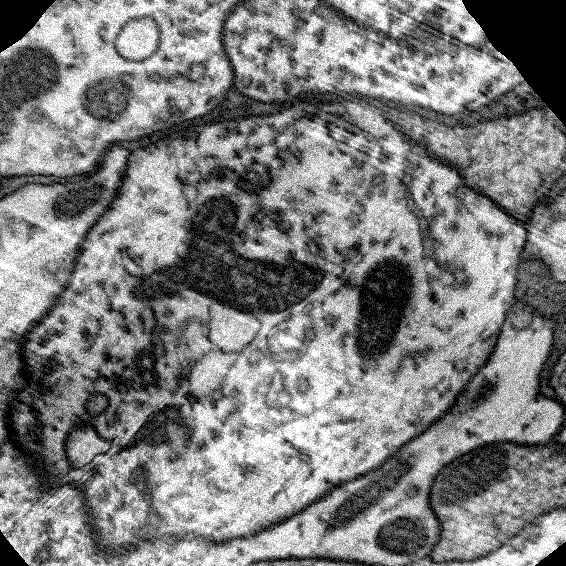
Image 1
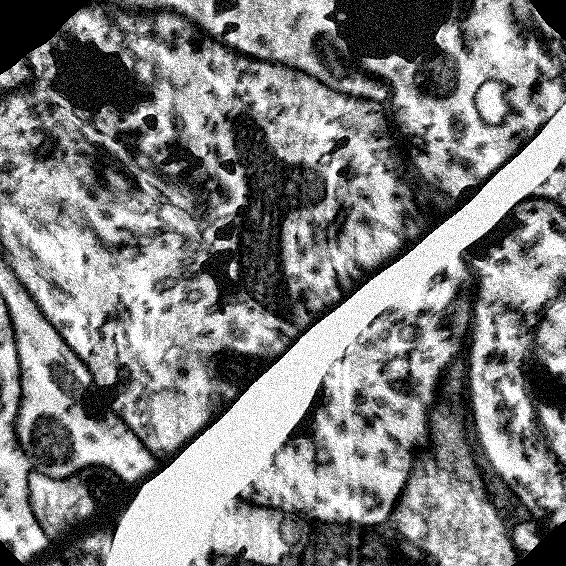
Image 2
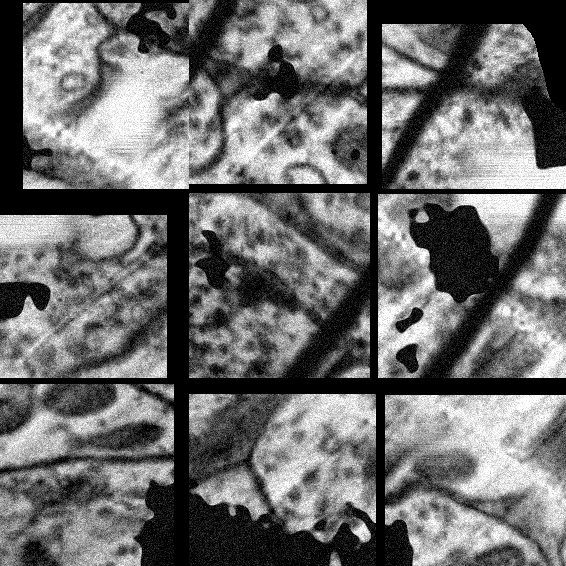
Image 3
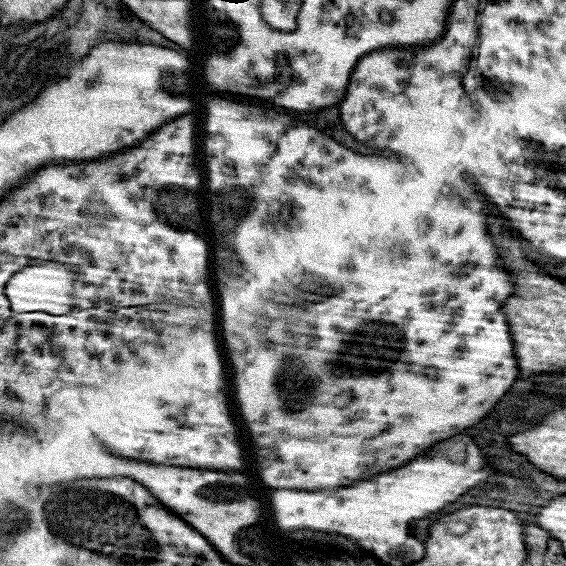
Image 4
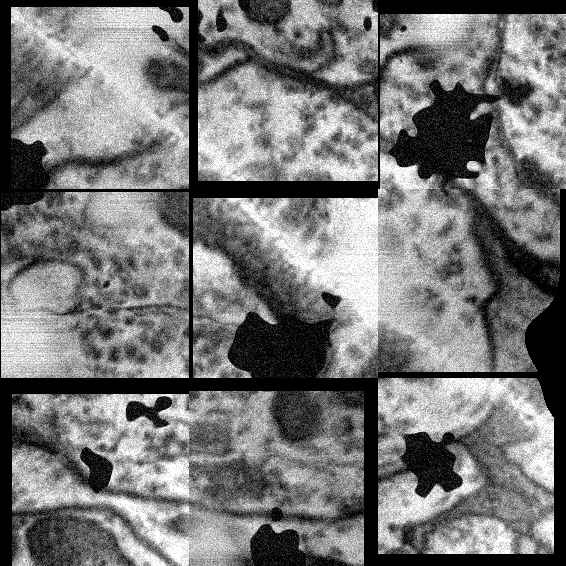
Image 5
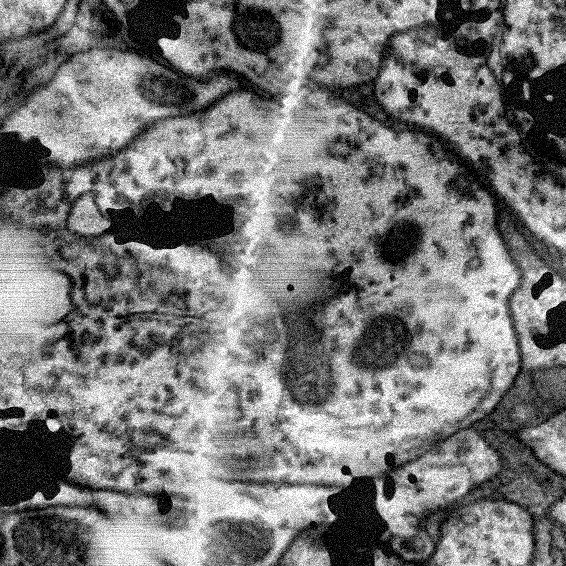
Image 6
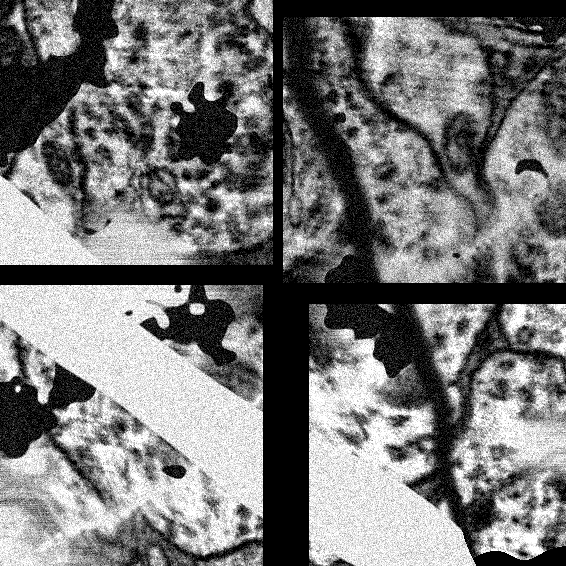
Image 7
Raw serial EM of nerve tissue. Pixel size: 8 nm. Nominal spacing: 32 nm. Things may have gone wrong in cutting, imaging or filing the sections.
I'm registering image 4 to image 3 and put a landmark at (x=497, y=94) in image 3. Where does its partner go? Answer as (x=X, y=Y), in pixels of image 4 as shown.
(x=7, y=415)

